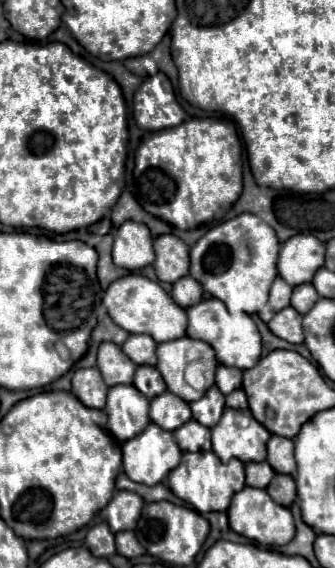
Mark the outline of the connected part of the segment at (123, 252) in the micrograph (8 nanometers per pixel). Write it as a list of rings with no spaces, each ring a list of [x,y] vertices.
[[[129,220],[117,230],[113,242],[113,262],[129,272],[141,270],[143,266],[155,262],[153,238],[145,224]]]

